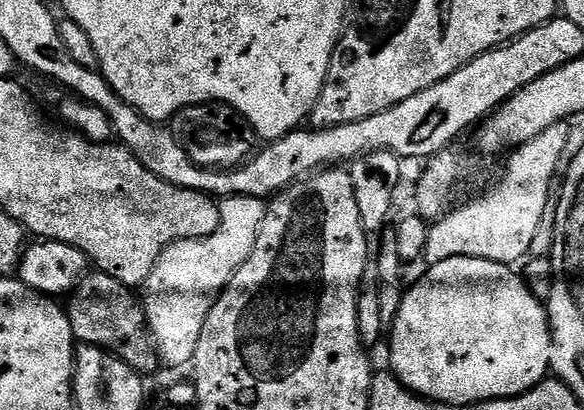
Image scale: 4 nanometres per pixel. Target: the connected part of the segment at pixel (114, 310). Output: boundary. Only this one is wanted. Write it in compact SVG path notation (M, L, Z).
M91 272L79 283L69 301L71 303L66 303L65 309L76 343L96 346L108 354L114 354L143 376L160 369L161 359L147 323L147 312L143 308L140 295L132 287L121 284L108 274Z

